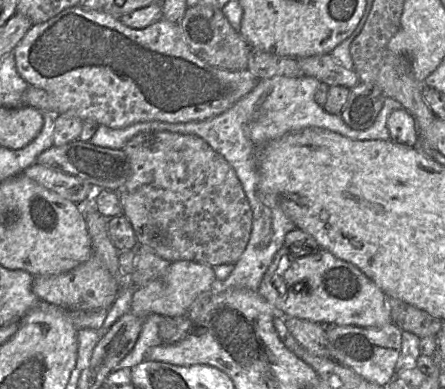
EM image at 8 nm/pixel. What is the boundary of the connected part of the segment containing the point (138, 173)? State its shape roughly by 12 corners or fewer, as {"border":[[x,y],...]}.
{"border":[[138,134],[117,195],[170,263],[238,261],[252,211],[198,136]]}

